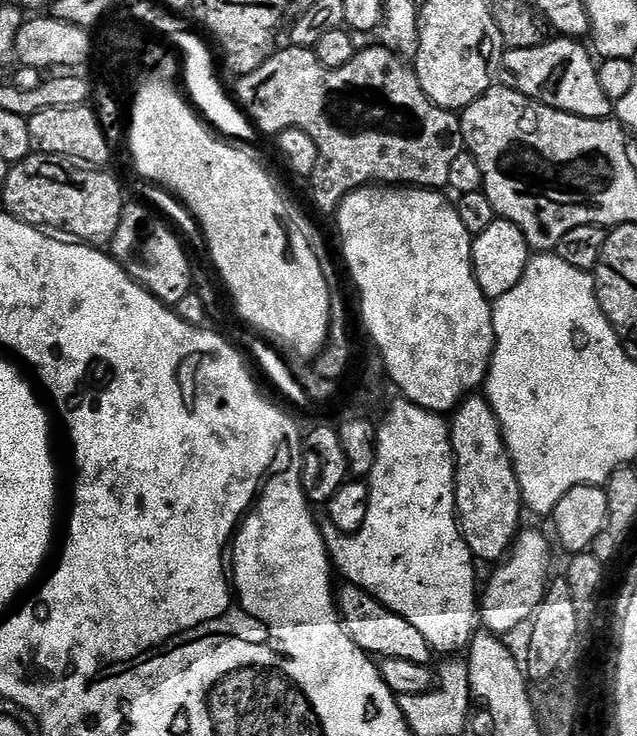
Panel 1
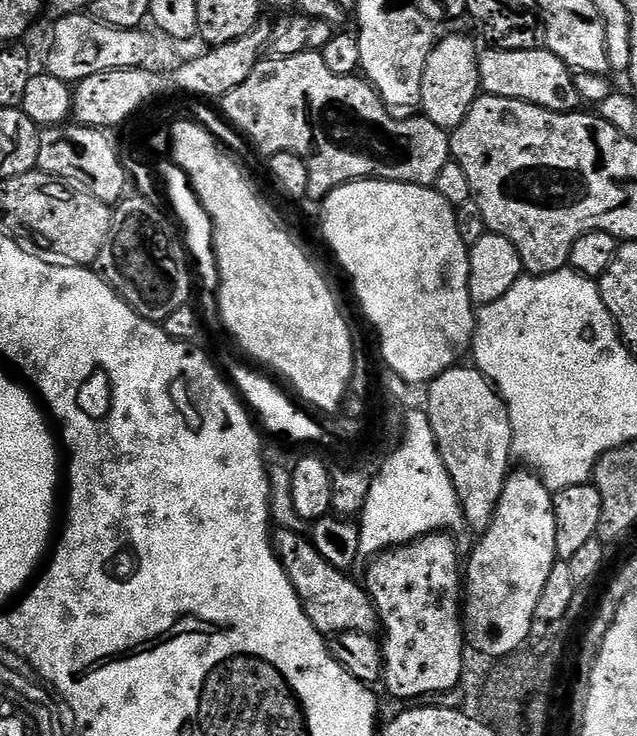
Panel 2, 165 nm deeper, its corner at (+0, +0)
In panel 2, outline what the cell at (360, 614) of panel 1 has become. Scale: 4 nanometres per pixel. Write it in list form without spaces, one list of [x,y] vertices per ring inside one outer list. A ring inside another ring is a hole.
[[[276,528],[271,533],[272,548],[281,566],[286,570],[302,606],[306,610],[306,618],[314,622],[314,626],[325,637],[333,638],[341,632],[375,633],[378,628],[376,607],[368,589],[363,583],[351,580],[348,572],[338,570],[318,554],[311,539],[307,535],[289,528]]]

